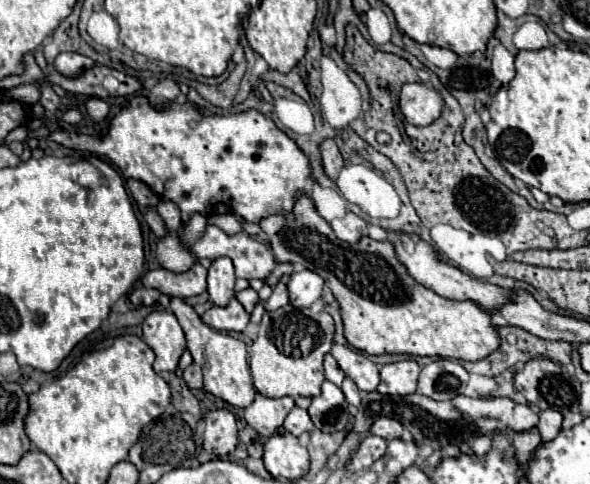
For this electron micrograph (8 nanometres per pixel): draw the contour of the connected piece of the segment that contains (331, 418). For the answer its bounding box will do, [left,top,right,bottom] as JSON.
[308,381,350,433]

